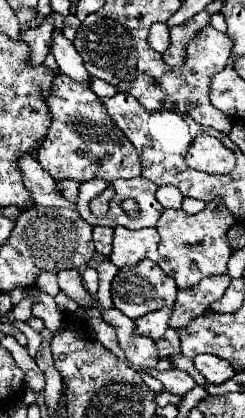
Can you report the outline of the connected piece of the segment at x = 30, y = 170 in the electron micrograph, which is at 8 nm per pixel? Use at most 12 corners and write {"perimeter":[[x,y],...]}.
{"perimeter":[[24,153],[18,159],[22,183],[36,205],[72,207],[40,163]]}

